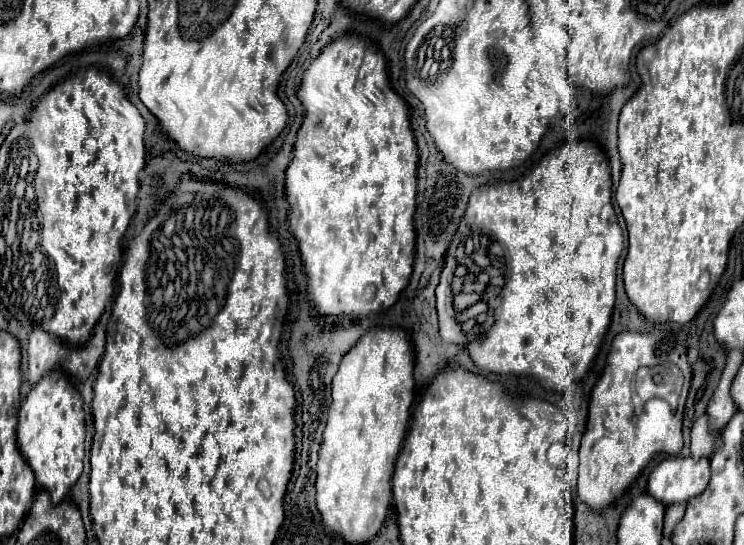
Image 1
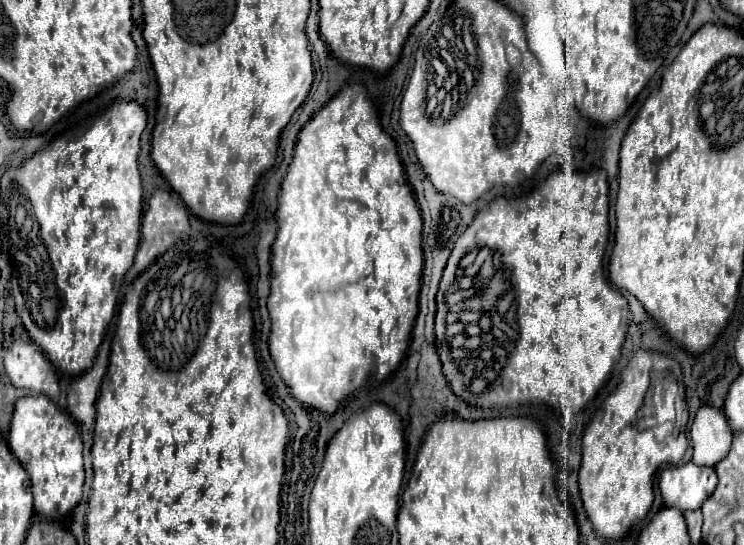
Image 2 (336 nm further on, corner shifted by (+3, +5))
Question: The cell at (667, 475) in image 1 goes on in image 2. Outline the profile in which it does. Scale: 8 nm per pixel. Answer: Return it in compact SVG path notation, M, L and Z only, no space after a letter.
M695 463L667 467L659 477L659 489L665 505L677 507L679 511L701 509L703 501L713 495L715 487L715 469L697 467Z

